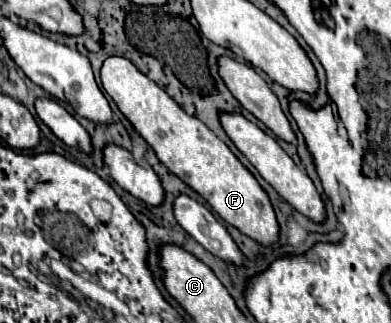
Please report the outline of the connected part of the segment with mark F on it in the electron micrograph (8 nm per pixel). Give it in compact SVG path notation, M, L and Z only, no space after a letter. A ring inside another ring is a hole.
M109 57L101 67L101 81L107 95L117 103L141 137L153 147L159 161L185 185L199 193L211 209L243 235L269 247L279 241L279 223L269 195L235 157L235 153L199 119L187 115L159 85L145 77L125 57Z

